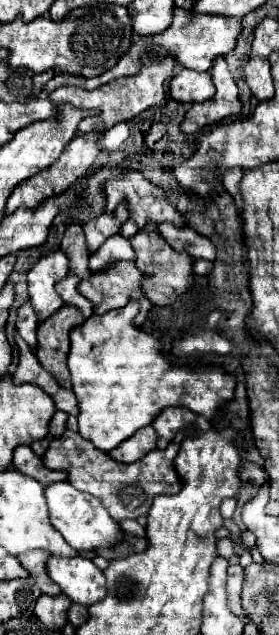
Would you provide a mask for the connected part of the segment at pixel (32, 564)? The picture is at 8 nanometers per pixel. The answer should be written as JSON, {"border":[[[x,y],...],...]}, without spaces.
{"border":[[[34,549],[17,556],[24,569],[30,573],[30,577],[36,581],[42,593],[46,595],[56,595],[60,593],[60,587],[54,585],[54,581],[46,573],[46,561],[49,557],[48,551],[44,549]]]}

